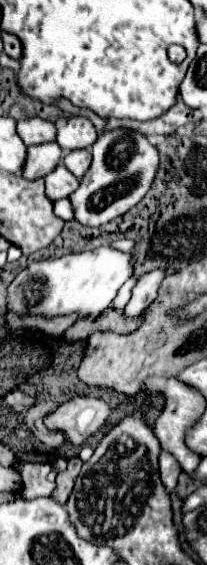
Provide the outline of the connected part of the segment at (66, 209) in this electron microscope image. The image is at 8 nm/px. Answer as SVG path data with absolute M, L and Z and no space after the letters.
M62 199L62 201L56 201L54 203L54 213L56 217L60 217L62 221L72 221L74 215L72 215L72 205L68 199Z

